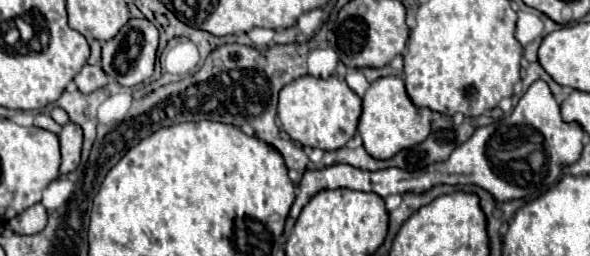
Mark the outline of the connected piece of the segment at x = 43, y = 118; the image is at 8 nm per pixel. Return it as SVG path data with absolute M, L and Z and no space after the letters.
M37 114L35 116L35 126L43 128L43 130L49 130L53 134L61 134L61 126L51 116L47 116L47 114Z

